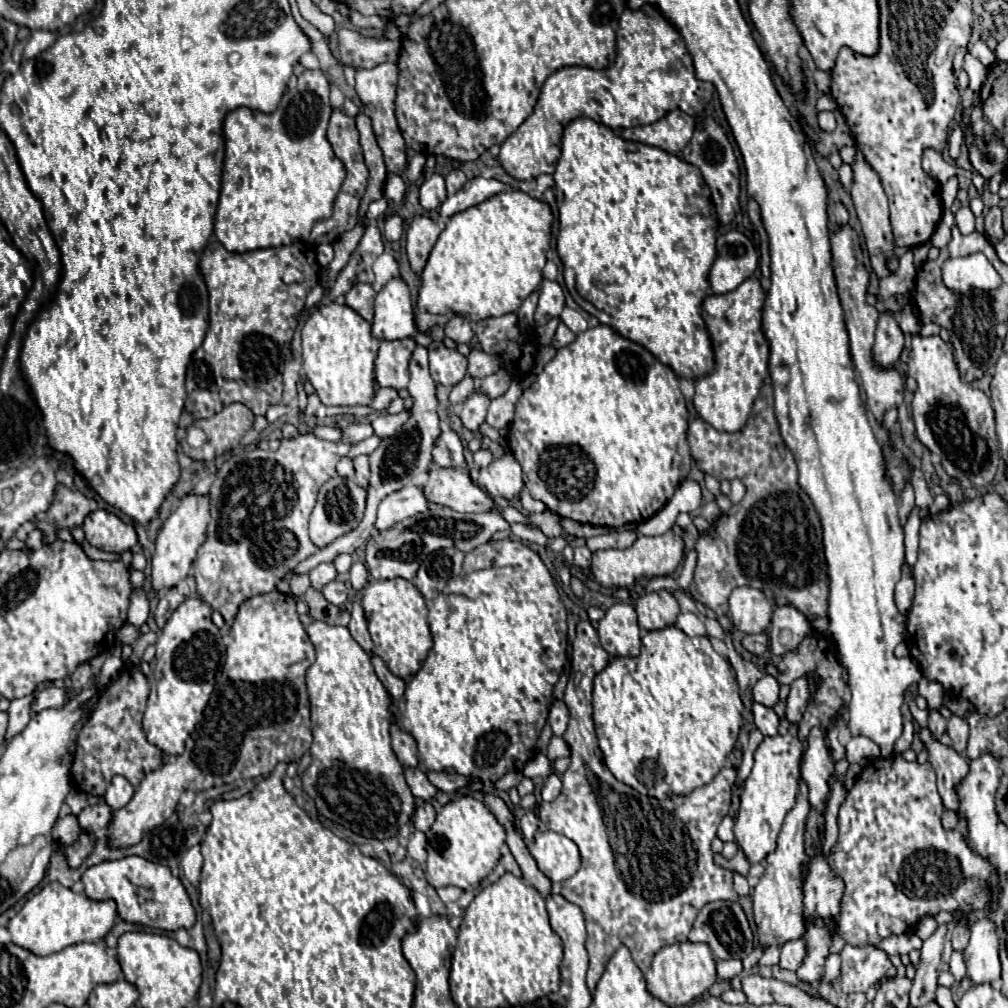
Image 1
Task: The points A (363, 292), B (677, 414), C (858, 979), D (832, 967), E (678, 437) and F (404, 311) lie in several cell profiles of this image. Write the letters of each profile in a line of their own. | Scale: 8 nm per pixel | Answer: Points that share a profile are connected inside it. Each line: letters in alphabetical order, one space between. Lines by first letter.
A
B E
C
D
F

